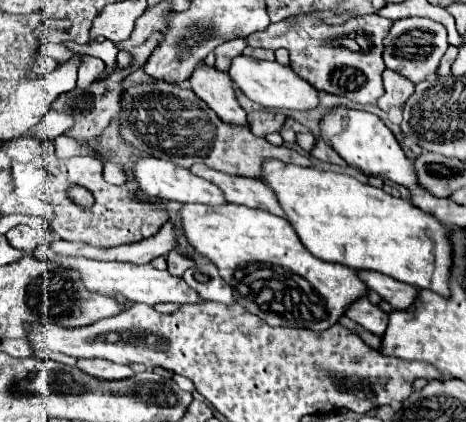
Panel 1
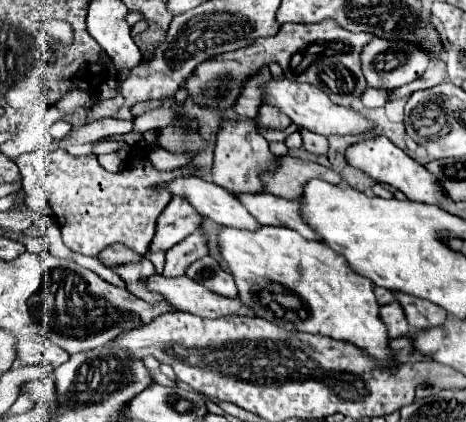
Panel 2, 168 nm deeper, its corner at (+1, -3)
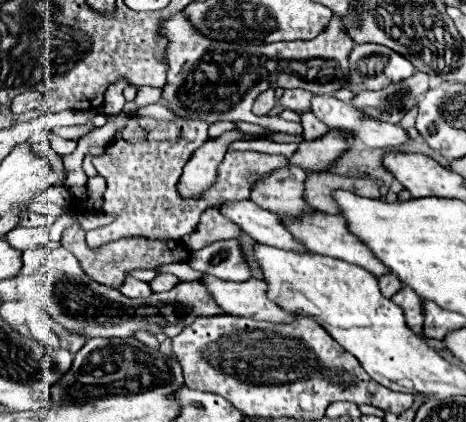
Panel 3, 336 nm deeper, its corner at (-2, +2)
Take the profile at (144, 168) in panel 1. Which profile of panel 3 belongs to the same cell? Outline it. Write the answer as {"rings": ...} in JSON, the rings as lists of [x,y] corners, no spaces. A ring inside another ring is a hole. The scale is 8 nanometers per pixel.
{"rings":[[[224,201],[220,205],[220,213],[224,213],[224,217],[234,221],[258,243],[276,245],[280,249],[304,251],[304,245],[286,231],[276,213],[262,209],[252,201]]]}

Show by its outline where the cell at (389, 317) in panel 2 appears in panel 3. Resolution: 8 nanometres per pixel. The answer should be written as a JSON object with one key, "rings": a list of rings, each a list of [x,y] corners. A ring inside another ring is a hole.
{"rings":[[[402,287],[402,289],[392,297],[392,301],[402,307],[408,327],[410,327],[416,335],[420,335],[420,333],[422,333],[422,321],[424,321],[424,319],[422,319],[422,299],[420,299],[410,287]]]}

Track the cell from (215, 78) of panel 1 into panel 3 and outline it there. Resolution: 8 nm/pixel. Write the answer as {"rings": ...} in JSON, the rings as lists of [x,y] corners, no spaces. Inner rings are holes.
{"rings":[[[286,163],[284,167],[254,179],[250,189],[250,199],[256,205],[274,211],[276,215],[306,213],[310,207],[302,199],[304,179],[306,179],[304,169]]]}

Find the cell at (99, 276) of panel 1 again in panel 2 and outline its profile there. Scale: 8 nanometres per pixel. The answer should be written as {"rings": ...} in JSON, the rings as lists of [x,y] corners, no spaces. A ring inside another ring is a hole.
{"rings":[[[161,274],[149,278],[147,286],[163,294],[167,302],[183,312],[191,312],[203,318],[223,318],[223,316],[255,316],[249,306],[239,298],[225,298],[211,292],[209,288],[197,284],[189,276],[165,278]]]}

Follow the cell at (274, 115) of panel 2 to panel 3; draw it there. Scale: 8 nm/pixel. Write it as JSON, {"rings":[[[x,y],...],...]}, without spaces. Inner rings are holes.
{"rings":[[[286,89],[282,97],[278,99],[278,105],[290,111],[296,111],[296,113],[304,113],[310,107],[310,97],[312,93],[304,89]]]}

